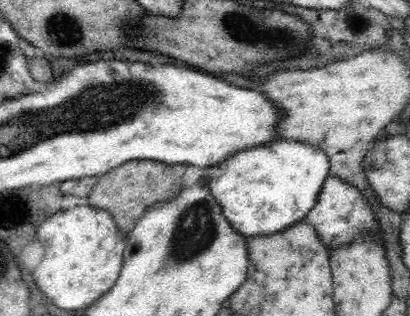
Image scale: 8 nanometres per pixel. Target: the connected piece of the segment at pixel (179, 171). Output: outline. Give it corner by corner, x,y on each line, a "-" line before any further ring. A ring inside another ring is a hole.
134,160
122,163
99,179
89,193
88,201
92,207
108,210
114,218
118,231
128,235
142,217
143,213
158,201
174,199
182,189
182,179
186,165
168,165
150,160

